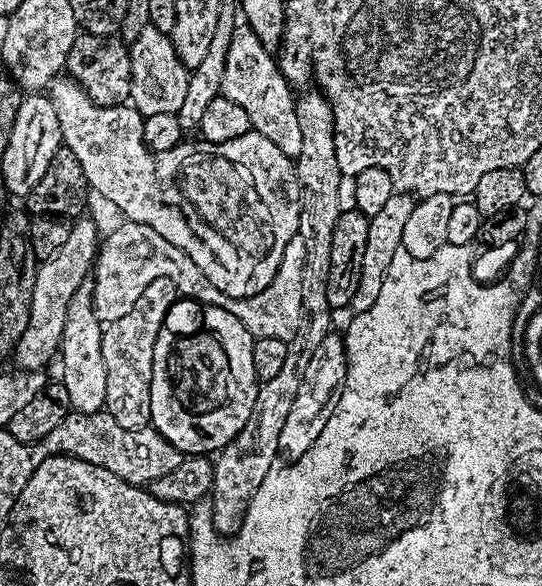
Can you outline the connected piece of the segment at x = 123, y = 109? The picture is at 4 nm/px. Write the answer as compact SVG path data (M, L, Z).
M59 75L51 82L48 95L52 106L56 110L56 118L60 118L60 130L62 131L62 143L65 147L80 158L80 166L84 166L87 185L94 188L110 204L115 204L123 212L127 221L144 226L152 226L156 234L168 238L168 242L174 244L176 232L178 238L182 238L182 232L186 230L186 216L198 216L196 208L210 208L204 216L208 220L216 222L236 244L242 244L244 250L248 250L248 256L258 260L244 260L244 276L252 278L256 282L236 282L232 280L232 288L222 291L229 296L248 298L260 294L270 285L272 278L276 278L276 270L284 258L284 248L292 238L298 235L298 223L302 213L302 183L298 181L298 169L291 157L285 156L280 147L273 145L266 137L262 137L256 131L250 131L240 138L232 138L232 142L220 142L219 144L189 144L183 142L172 150L153 152L144 142L142 123L144 117L129 103L104 106L98 104L84 89L69 75Z

